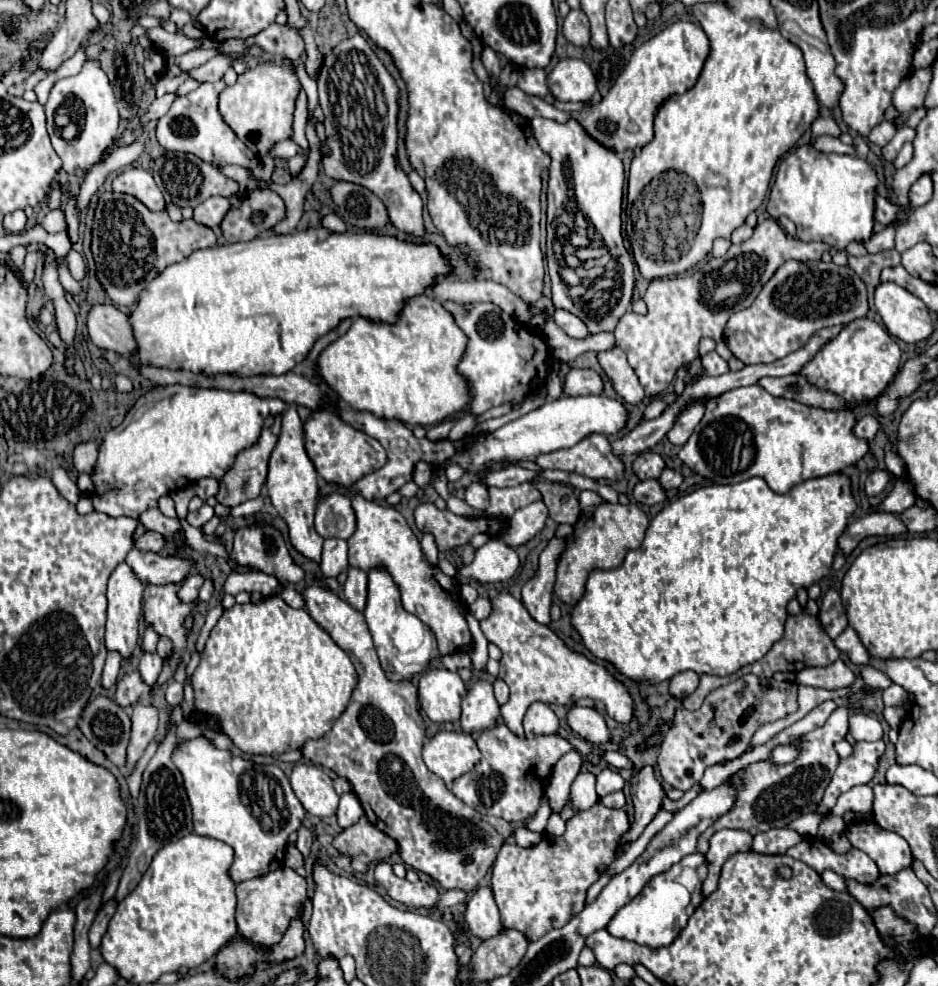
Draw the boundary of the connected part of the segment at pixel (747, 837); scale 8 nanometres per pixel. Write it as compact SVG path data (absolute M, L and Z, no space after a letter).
M722 829L712 835L710 839L710 849L706 853L706 863L708 863L708 877L702 883L702 897L708 897L720 877L720 867L722 863L738 851L748 851L752 847L752 835L742 829Z

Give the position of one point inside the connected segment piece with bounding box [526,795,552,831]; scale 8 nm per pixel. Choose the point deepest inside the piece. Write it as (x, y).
(543, 813)

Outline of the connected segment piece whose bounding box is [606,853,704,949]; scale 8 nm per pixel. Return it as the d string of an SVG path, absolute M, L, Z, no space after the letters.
M692 853L686 855L680 863L672 865L666 873L660 873L656 877L652 877L646 887L642 889L640 895L636 895L628 905L624 905L614 919L608 923L606 931L614 937L622 937L628 941L634 941L638 945L648 945L652 949L660 949L660 947L668 947L670 943L676 941L676 937L680 935L680 931L684 929L686 921L688 921L688 913L686 907L690 903L690 893L686 887L678 885L674 881L674 877L680 873L682 867L692 867L696 869L698 865L704 863L704 855L700 853Z

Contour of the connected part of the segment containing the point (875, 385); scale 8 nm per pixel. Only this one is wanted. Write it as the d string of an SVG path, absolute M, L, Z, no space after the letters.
M856 319L842 327L842 331L826 341L820 351L800 369L800 375L814 387L830 391L846 401L848 407L862 407L874 401L900 369L902 351L888 331L872 319Z

